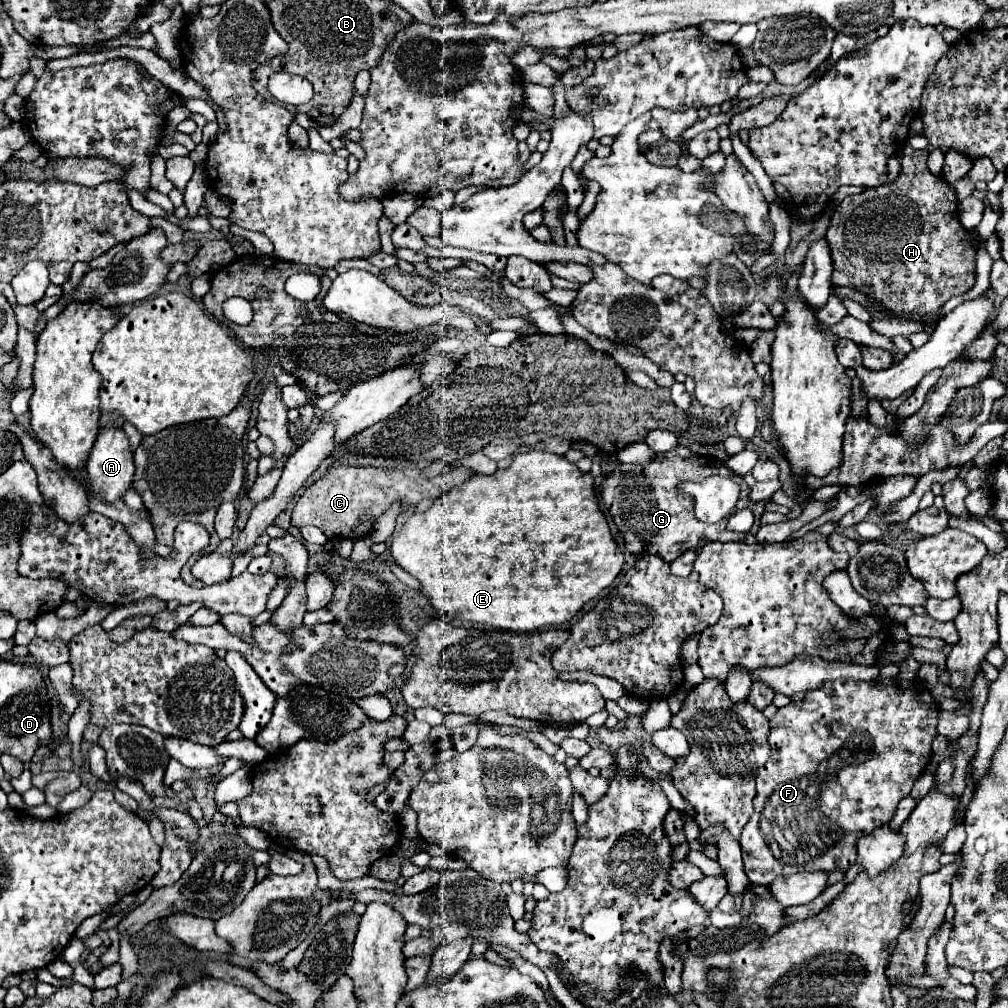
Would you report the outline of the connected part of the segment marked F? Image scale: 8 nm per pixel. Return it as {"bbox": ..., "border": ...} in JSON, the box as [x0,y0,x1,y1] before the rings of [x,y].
{"bbox":[740,679,938,885],"border":[[[836,679],[832,683],[824,683],[824,687],[816,691],[808,691],[804,699],[792,701],[790,705],[782,707],[776,711],[776,715],[770,719],[770,759],[764,763],[764,767],[758,769],[756,773],[756,789],[758,795],[754,799],[754,815],[750,817],[750,823],[746,823],[740,845],[742,845],[742,855],[744,855],[744,869],[754,885],[770,885],[770,881],[776,875],[790,875],[798,871],[848,871],[856,863],[856,843],[864,835],[864,829],[876,829],[886,823],[896,813],[896,805],[902,797],[910,795],[916,779],[922,775],[926,763],[930,761],[932,755],[932,741],[938,735],[936,729],[938,721],[938,707],[930,691],[918,687],[916,683],[902,683],[900,691],[900,679],[876,679],[876,681],[846,681],[846,679]]]}

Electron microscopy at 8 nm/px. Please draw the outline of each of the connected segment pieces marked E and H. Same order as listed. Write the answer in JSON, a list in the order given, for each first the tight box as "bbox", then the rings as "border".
[{"bbox":[390,451,624,633],"border":[[[530,451],[530,453],[516,455],[510,469],[506,469],[506,471],[498,469],[494,475],[472,475],[462,485],[458,485],[458,487],[450,489],[448,493],[440,495],[438,499],[434,499],[434,503],[428,511],[410,515],[406,519],[406,523],[402,525],[402,529],[398,533],[394,533],[392,543],[390,543],[390,555],[404,571],[408,571],[410,575],[414,575],[420,581],[422,595],[426,595],[430,599],[430,603],[434,605],[434,609],[440,611],[442,615],[448,615],[452,619],[470,621],[470,623],[484,623],[484,625],[490,625],[490,627],[502,631],[520,631],[520,633],[530,633],[530,631],[536,631],[546,625],[562,625],[562,623],[570,621],[590,599],[594,599],[600,591],[604,591],[606,587],[612,585],[612,581],[618,577],[618,573],[622,571],[622,565],[624,565],[624,555],[618,549],[618,545],[614,543],[610,527],[596,503],[594,477],[590,473],[582,473],[574,463],[562,459],[554,453],[546,453],[546,451]]]},{"bbox":[826,147,976,317],"border":[[[904,147],[904,151],[908,153],[902,157],[902,171],[896,181],[846,197],[836,207],[826,233],[834,261],[832,283],[834,287],[848,287],[872,297],[886,311],[928,317],[938,315],[952,295],[962,295],[974,287],[976,251],[962,241],[966,233],[958,221],[958,199],[952,185],[936,179],[928,171],[928,149],[916,151],[912,147]]]}]

